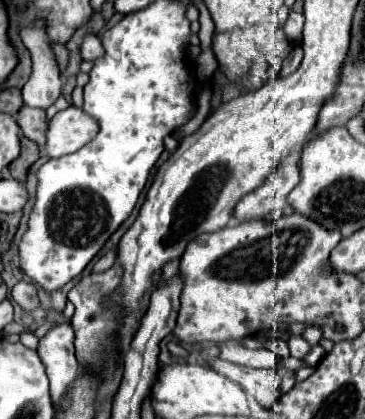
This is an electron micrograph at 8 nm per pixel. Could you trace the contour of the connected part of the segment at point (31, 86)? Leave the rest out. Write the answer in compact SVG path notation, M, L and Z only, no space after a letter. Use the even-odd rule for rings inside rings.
M36 20L36 24L28 24L28 28L22 28L20 36L32 54L32 74L22 88L24 104L30 108L48 110L58 100L62 90L58 64L52 52L52 40L48 40L40 20Z

